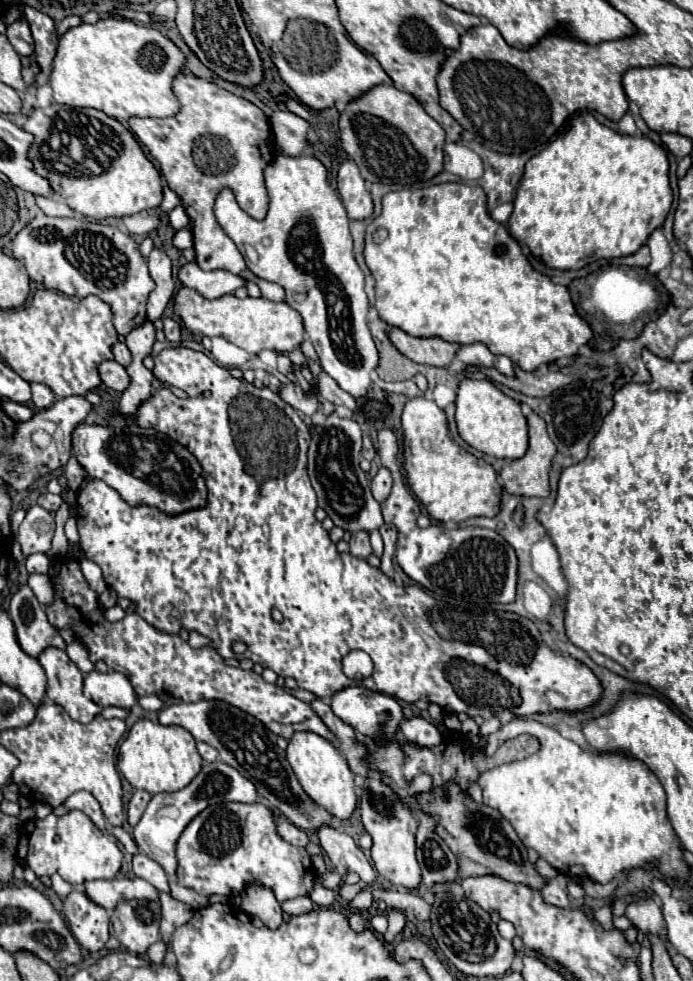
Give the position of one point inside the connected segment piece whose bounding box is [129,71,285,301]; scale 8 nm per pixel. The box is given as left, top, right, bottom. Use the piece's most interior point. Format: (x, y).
(233, 141)

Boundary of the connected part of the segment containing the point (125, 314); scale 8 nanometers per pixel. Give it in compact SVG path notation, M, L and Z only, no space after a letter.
M39 211L37 217L15 235L11 251L13 257L23 263L29 279L45 289L79 299L97 295L109 303L117 333L127 335L145 321L145 303L155 285L149 277L147 261L139 253L139 245L117 227L81 219L57 219Z

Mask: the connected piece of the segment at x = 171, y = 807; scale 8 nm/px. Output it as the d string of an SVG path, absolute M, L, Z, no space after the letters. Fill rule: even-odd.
M223 761L203 763L199 775L185 789L175 791L175 793L157 793L157 795L153 795L153 799L149 801L141 821L133 829L133 837L135 837L137 847L147 857L157 861L171 879L175 879L175 869L177 869L175 843L177 843L177 837L181 835L181 831L185 829L185 825L197 813L201 813L205 807L221 803L221 801L257 803L257 799L259 799L259 793L255 789L255 785L249 779L245 779L237 769L233 769L231 765L227 765Z

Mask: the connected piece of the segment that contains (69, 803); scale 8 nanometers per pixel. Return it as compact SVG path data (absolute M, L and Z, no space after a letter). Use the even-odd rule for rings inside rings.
M79 791L79 793L71 795L61 807L55 809L55 813L67 813L69 809L81 809L101 831L105 831L105 817L101 813L101 807L99 807L97 799L91 793Z

